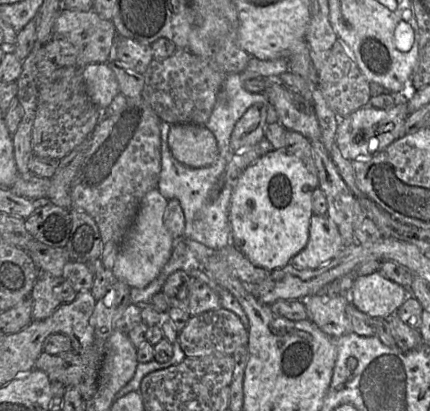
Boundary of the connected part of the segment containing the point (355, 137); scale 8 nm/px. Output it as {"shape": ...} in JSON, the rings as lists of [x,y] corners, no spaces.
{"shape":[[[409,90],[405,91],[405,98],[397,100],[390,109],[376,109],[368,103],[341,119],[336,133],[336,144],[342,156],[351,161],[372,157],[405,135],[404,125],[410,114],[408,110],[408,92]]]}

